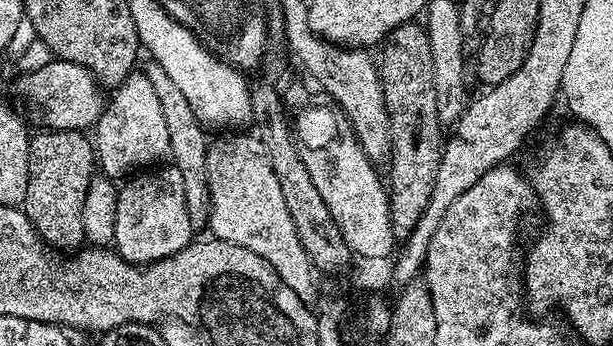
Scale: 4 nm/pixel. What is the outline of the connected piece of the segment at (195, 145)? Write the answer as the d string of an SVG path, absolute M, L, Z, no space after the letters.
M154 61L148 62L145 74L149 77L149 85L153 85L153 93L157 93L157 97L161 100L161 110L165 115L171 146L170 162L177 169L181 169L181 177L185 177L185 205L189 209L191 222L195 225L206 224L210 209L210 191L206 177L208 132L203 124L197 121L193 109L189 109L189 101L185 101L185 93L181 93L181 88L171 80L169 73L165 73L165 69L161 69L161 65L157 65Z

